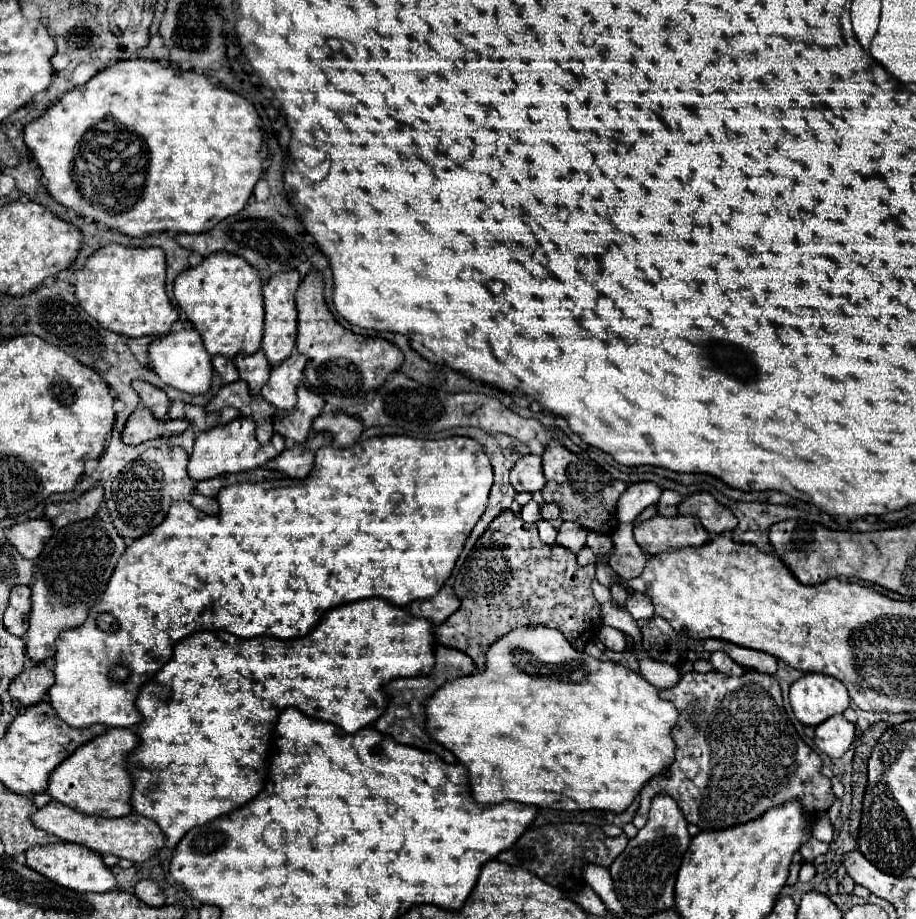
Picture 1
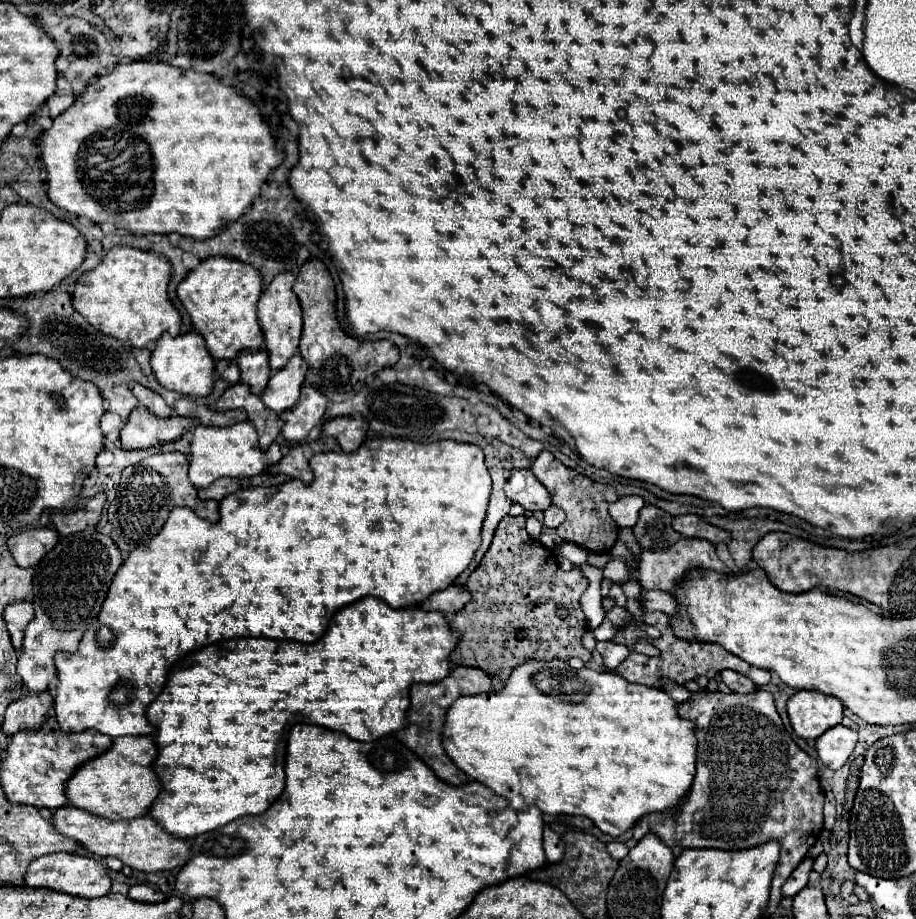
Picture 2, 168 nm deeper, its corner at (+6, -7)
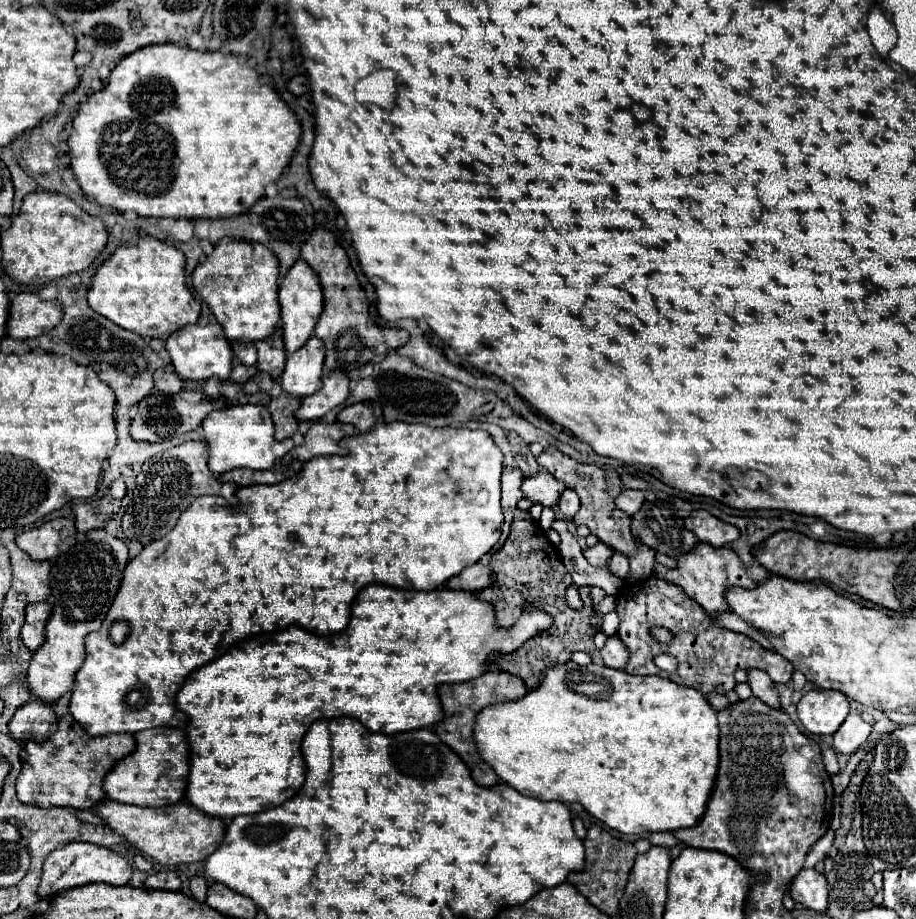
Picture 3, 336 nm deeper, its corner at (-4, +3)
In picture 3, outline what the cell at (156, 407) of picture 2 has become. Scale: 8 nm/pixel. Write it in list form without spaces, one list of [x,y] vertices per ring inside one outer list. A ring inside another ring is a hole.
[[[159,368],[155,372],[155,388],[167,394],[177,394],[183,390],[183,380],[175,374],[175,372],[167,372],[163,368]]]

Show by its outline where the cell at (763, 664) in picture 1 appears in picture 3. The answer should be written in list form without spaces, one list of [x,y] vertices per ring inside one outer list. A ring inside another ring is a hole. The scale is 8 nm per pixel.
[[[657,576],[633,584],[627,582],[617,592],[615,598],[617,598],[617,614],[621,618],[619,640],[629,650],[629,662],[625,666],[627,674],[661,676],[661,670],[655,666],[653,658],[665,652],[665,654],[673,654],[679,660],[679,668],[673,674],[667,674],[667,678],[671,678],[677,684],[691,686],[705,696],[713,692],[723,694],[727,690],[733,690],[735,688],[733,674],[737,668],[763,670],[769,674],[769,678],[775,684],[777,682],[785,684],[793,676],[793,664],[787,658],[783,658],[777,652],[765,650],[745,634],[721,628],[719,624],[711,624],[705,612],[701,610],[701,606],[697,606],[697,602],[693,602],[693,598],[689,598],[685,590],[681,590],[681,586],[673,582],[661,580]],[[655,626],[667,628],[673,634],[669,644],[661,644],[651,636],[651,628]]]

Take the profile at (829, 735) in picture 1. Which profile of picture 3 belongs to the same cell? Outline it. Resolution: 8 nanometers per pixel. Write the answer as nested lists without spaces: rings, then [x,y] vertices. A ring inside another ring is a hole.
[[[849,714],[841,728],[833,734],[833,748],[839,754],[851,756],[855,750],[861,748],[861,744],[869,738],[873,732],[871,724],[865,722],[859,714]]]

